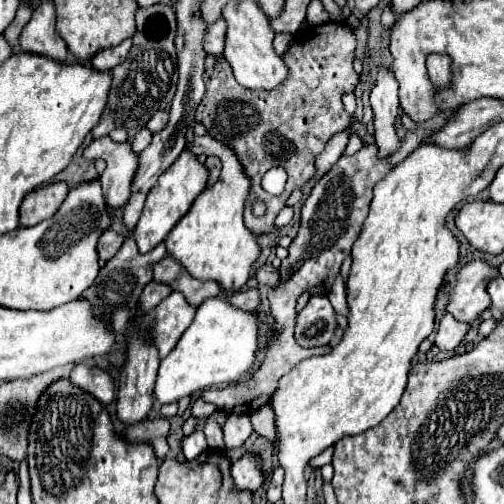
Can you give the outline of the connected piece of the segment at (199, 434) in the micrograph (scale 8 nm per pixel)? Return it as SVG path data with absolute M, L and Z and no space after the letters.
M196 430L182 442L182 452L187 460L196 459L206 449L208 449L208 444L204 432L201 430Z

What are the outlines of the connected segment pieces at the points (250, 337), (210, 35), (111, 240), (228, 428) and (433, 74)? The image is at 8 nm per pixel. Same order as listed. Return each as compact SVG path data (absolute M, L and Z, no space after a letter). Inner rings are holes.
M214 297L206 299L196 307L192 325L182 333L174 351L160 361L156 379L156 399L160 403L174 403L196 391L212 385L228 385L246 375L254 365L258 351L258 329L252 313L234 309L228 299Z
M218 19L216 23L212 23L212 27L206 29L204 35L204 51L208 55L222 55L224 51L224 37L226 37L226 27L224 27L224 19Z
M112 229L102 233L102 239L98 241L98 255L100 255L100 259L104 259L104 261L112 259L112 255L116 255L116 251L122 247L122 243L124 243L124 235L114 233Z
M230 414L224 423L224 443L228 449L240 447L252 433L252 423L246 414Z
M430 55L428 57L428 73L436 87L446 87L450 83L450 59L446 55ZM440 83L440 85L438 85Z

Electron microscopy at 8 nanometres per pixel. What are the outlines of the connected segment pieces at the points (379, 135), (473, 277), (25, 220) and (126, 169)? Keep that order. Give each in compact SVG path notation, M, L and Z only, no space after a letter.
M380 67L376 85L370 93L370 103L374 111L374 139L380 159L386 159L400 147L400 139L394 129L394 121L400 109L398 83L388 69Z
M470 261L462 265L456 275L456 287L450 293L446 311L454 315L456 321L472 323L484 309L490 307L486 293L488 275L498 275L498 269L490 269L484 261Z
M56 181L28 193L20 205L20 225L32 227L44 219L50 219L64 203L68 191L70 189L64 181Z
M110 137L94 139L84 151L84 159L104 159L108 165L100 177L104 201L110 209L120 209L128 201L132 175L136 171L136 153L130 151L130 143L114 143Z

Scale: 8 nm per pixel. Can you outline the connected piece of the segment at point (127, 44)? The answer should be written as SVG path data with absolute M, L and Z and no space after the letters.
M124 39L120 45L100 51L92 59L92 67L98 69L98 71L110 71L110 69L114 69L116 65L120 65L126 59L130 47L132 47L132 39Z

